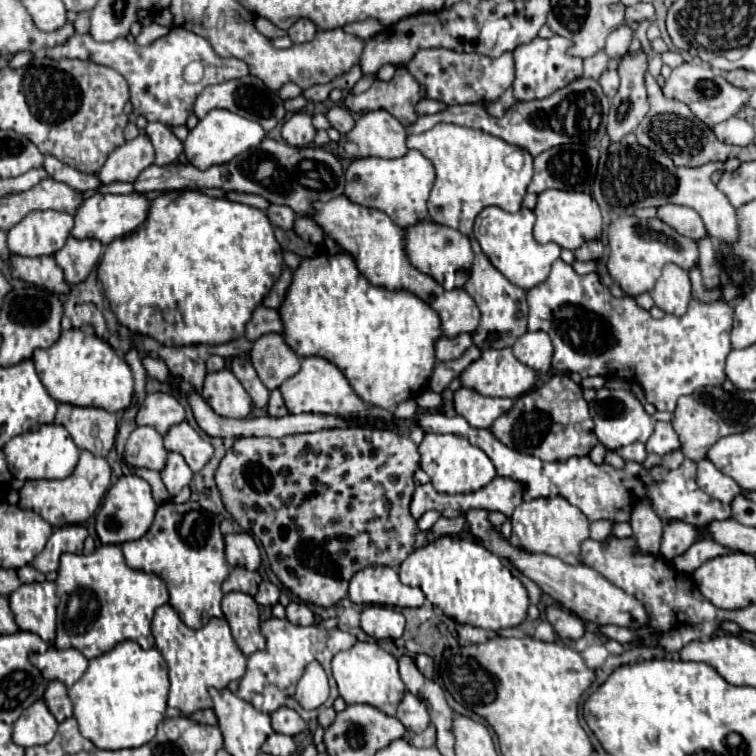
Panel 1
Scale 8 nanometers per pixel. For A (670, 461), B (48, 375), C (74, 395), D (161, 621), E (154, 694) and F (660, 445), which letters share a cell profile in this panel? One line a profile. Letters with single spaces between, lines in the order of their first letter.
A
B C
D
E
F

